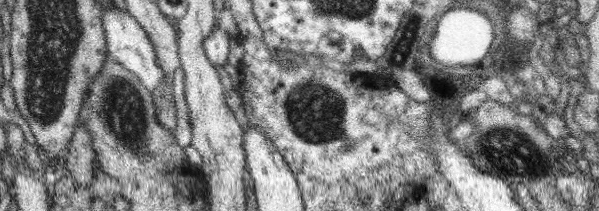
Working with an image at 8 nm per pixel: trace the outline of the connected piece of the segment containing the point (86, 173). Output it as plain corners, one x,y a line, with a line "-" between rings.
79,122
68,144
68,153
65,159
69,176
81,186
90,186
94,181
96,154
92,142
88,126

